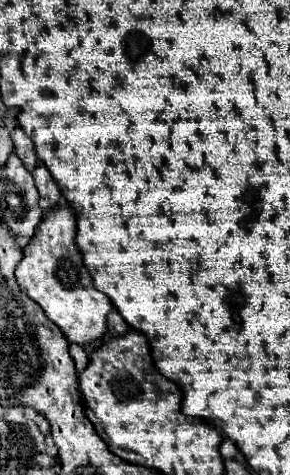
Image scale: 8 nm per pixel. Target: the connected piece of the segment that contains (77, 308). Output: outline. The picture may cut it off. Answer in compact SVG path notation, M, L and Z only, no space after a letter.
M58 205L52 211L44 213L40 225L36 227L36 233L32 235L32 239L24 247L24 257L16 267L16 281L18 281L20 289L44 309L46 317L64 333L64 337L70 343L86 345L86 343L100 339L104 335L106 315L112 309L112 303L104 293L94 289L90 273L88 273L86 265L82 263L80 249L76 247L76 215L70 205Z

